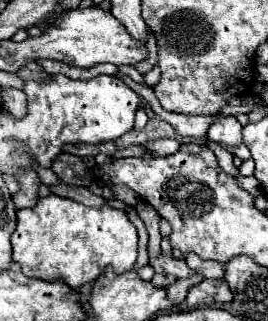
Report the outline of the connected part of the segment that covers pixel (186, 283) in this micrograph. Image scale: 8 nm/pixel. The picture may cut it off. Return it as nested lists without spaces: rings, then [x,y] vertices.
[[[188,277],[188,279],[178,279],[176,283],[172,283],[168,289],[166,289],[166,293],[168,293],[168,299],[174,303],[174,305],[180,305],[184,299],[186,299],[186,295],[188,295],[188,289],[192,287],[192,285],[196,285],[196,283],[200,283],[204,277]]]

